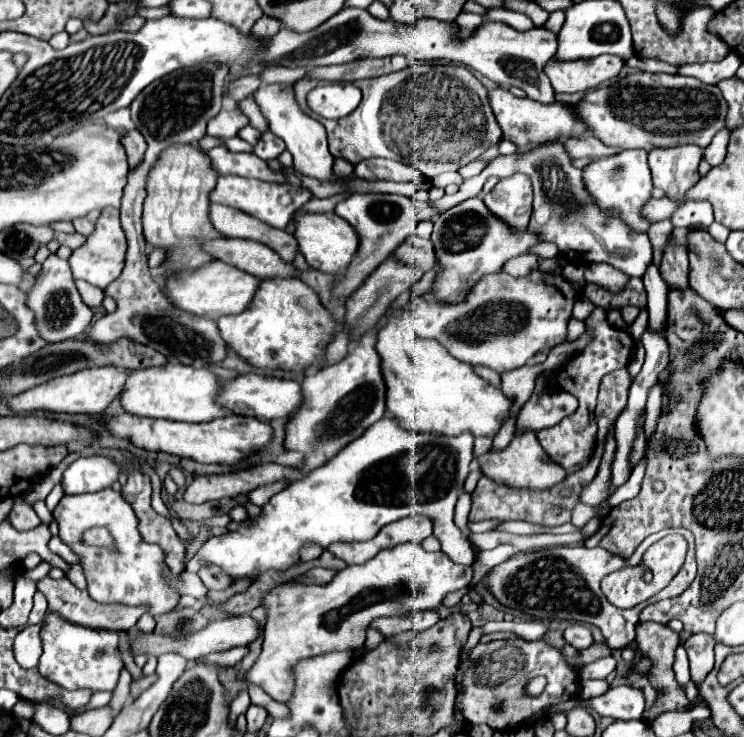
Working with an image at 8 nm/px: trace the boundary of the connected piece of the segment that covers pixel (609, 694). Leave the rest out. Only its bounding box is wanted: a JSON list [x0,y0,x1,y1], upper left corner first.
[584,685,644,719]

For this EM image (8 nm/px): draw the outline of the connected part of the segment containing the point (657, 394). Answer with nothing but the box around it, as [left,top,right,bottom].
[646,385,662,437]

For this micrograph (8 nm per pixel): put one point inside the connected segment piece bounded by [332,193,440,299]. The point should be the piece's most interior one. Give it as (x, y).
(382, 222)

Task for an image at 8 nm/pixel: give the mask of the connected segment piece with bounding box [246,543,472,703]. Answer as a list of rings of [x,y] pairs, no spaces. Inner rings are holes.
[[[402,543],[394,549],[380,551],[362,565],[348,565],[326,585],[304,585],[298,581],[282,583],[270,589],[262,599],[266,619],[272,621],[264,627],[262,653],[246,679],[262,687],[274,701],[288,703],[294,693],[292,667],[302,659],[360,649],[366,639],[366,629],[374,619],[420,609],[438,609],[446,593],[468,587],[470,583],[472,567],[456,565],[448,561],[442,551],[428,553],[416,543]],[[394,561],[398,561],[398,567]],[[368,569],[376,571],[374,579],[368,575]],[[394,601],[402,603],[402,611],[392,609]]]

